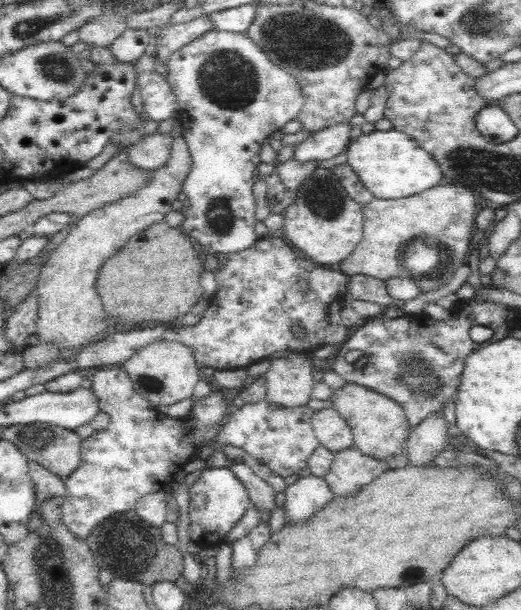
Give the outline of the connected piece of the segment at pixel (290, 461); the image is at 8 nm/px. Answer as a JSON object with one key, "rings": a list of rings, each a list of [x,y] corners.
{"rings":[[[264,399],[259,403],[245,403],[241,408],[231,407],[229,419],[217,433],[215,443],[218,446],[241,447],[259,463],[269,467],[273,474],[277,473],[285,478],[307,467],[311,454],[320,446],[311,425],[311,417],[313,410],[307,404],[279,407]]]}

